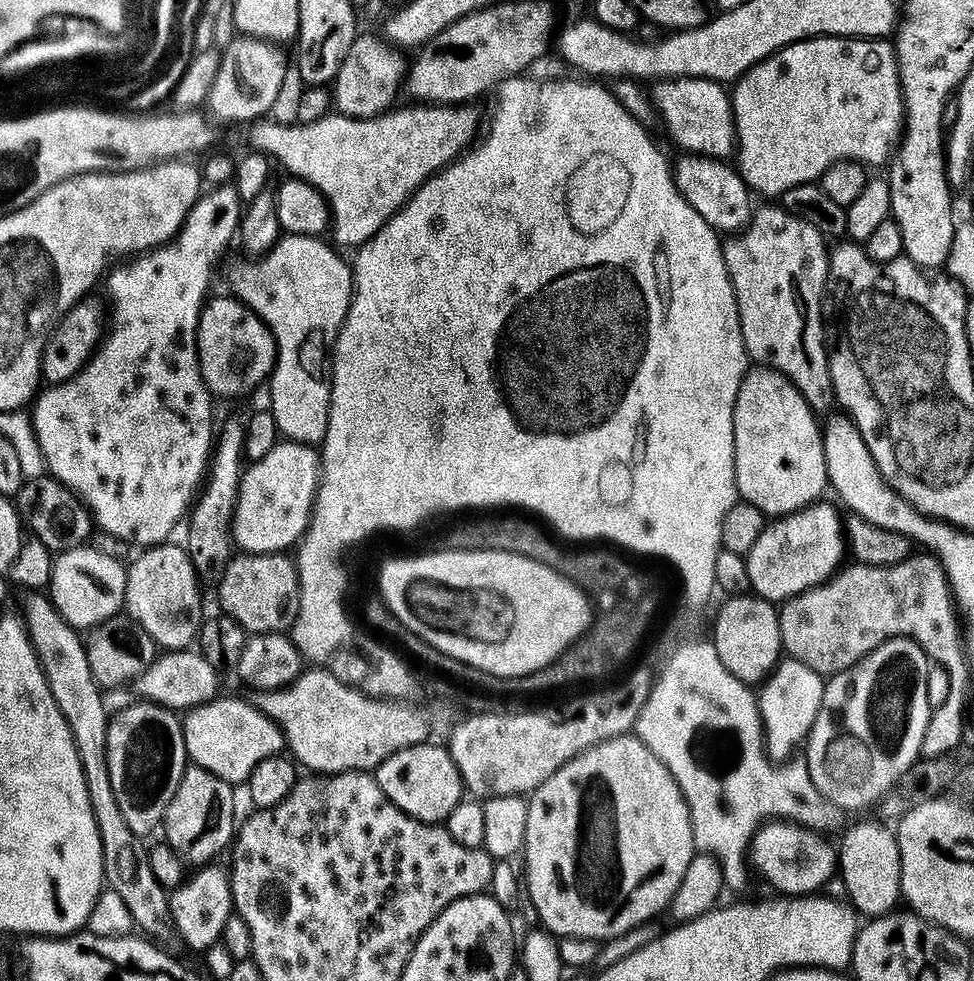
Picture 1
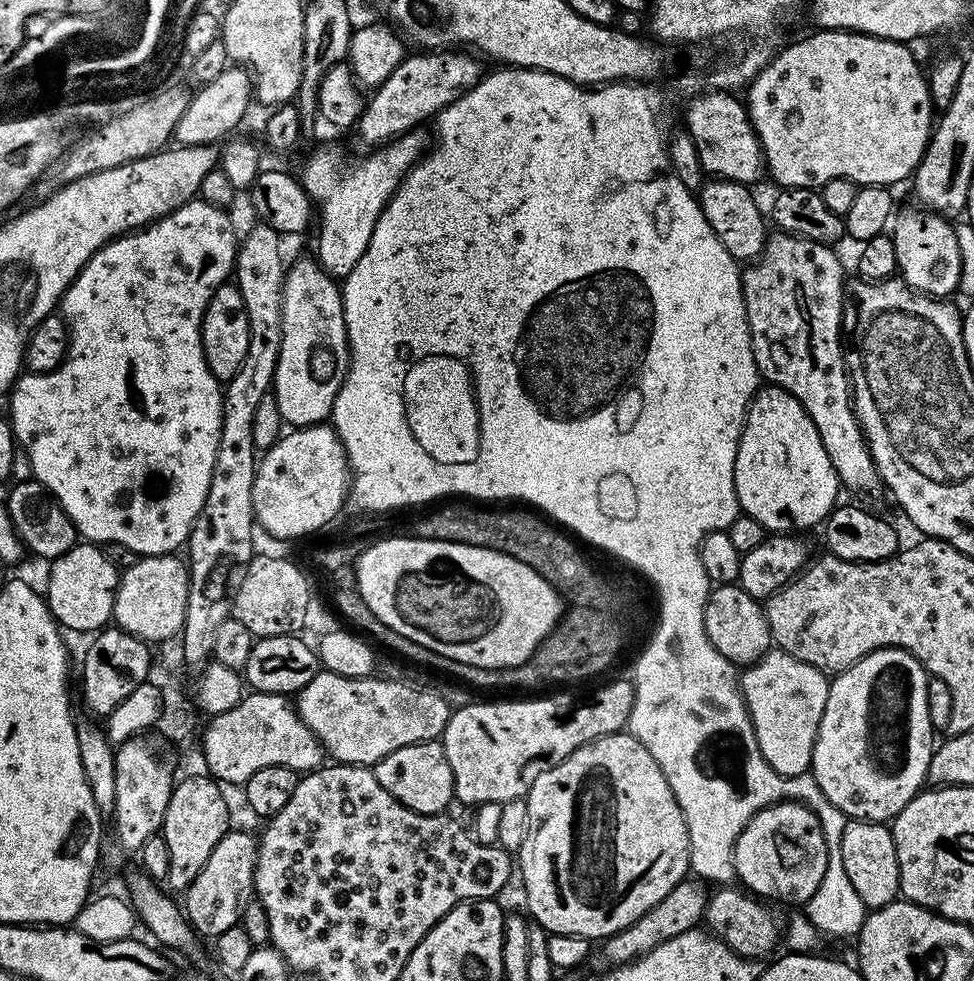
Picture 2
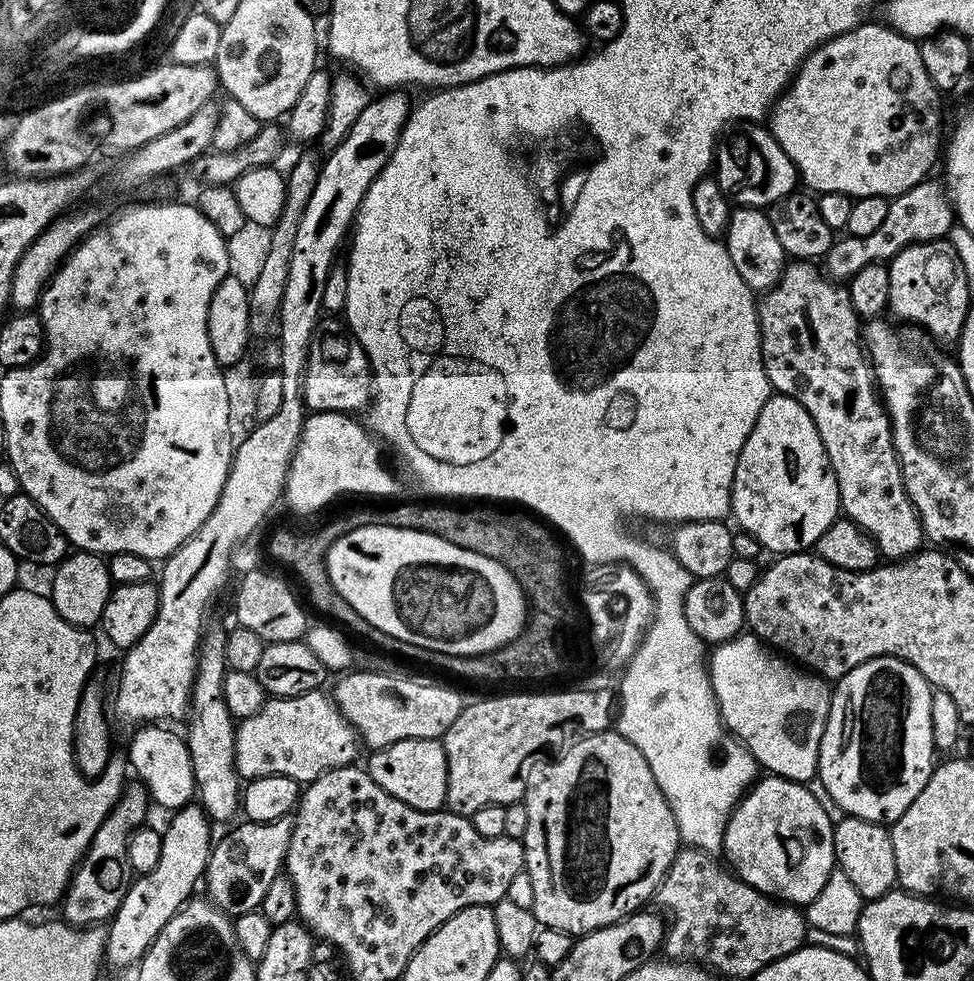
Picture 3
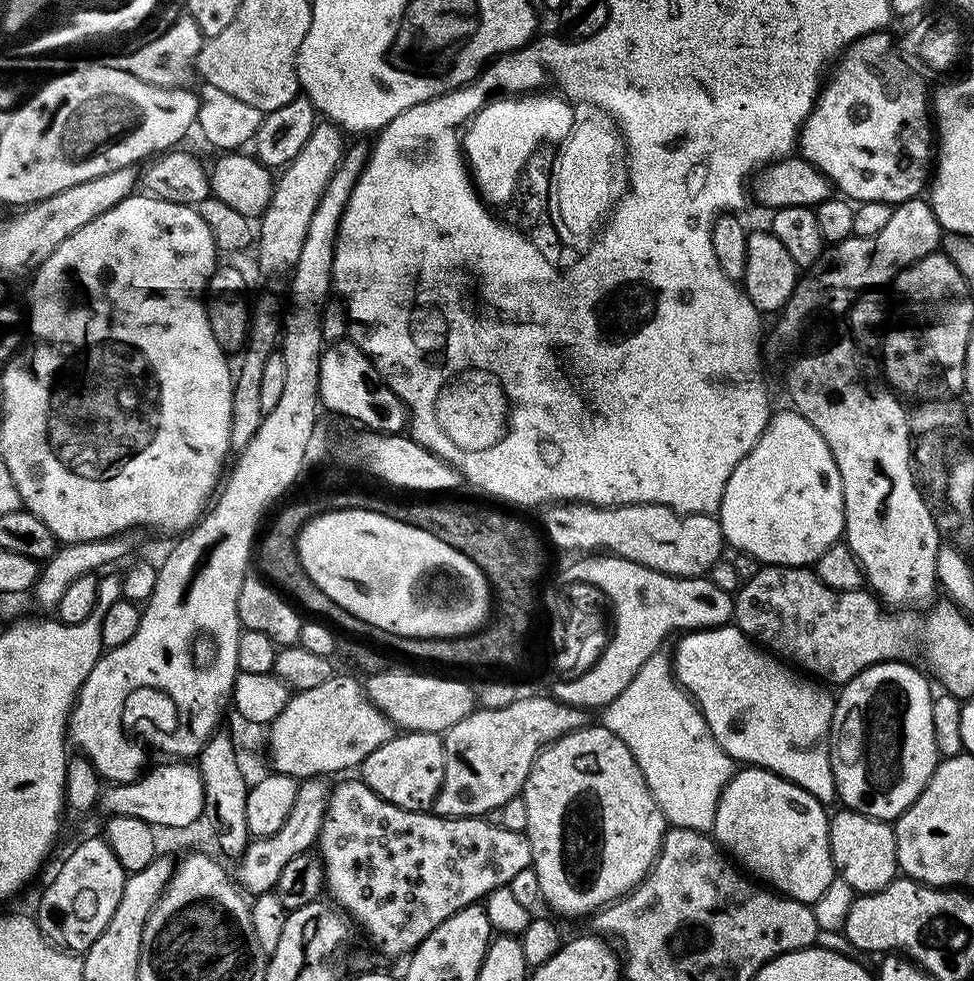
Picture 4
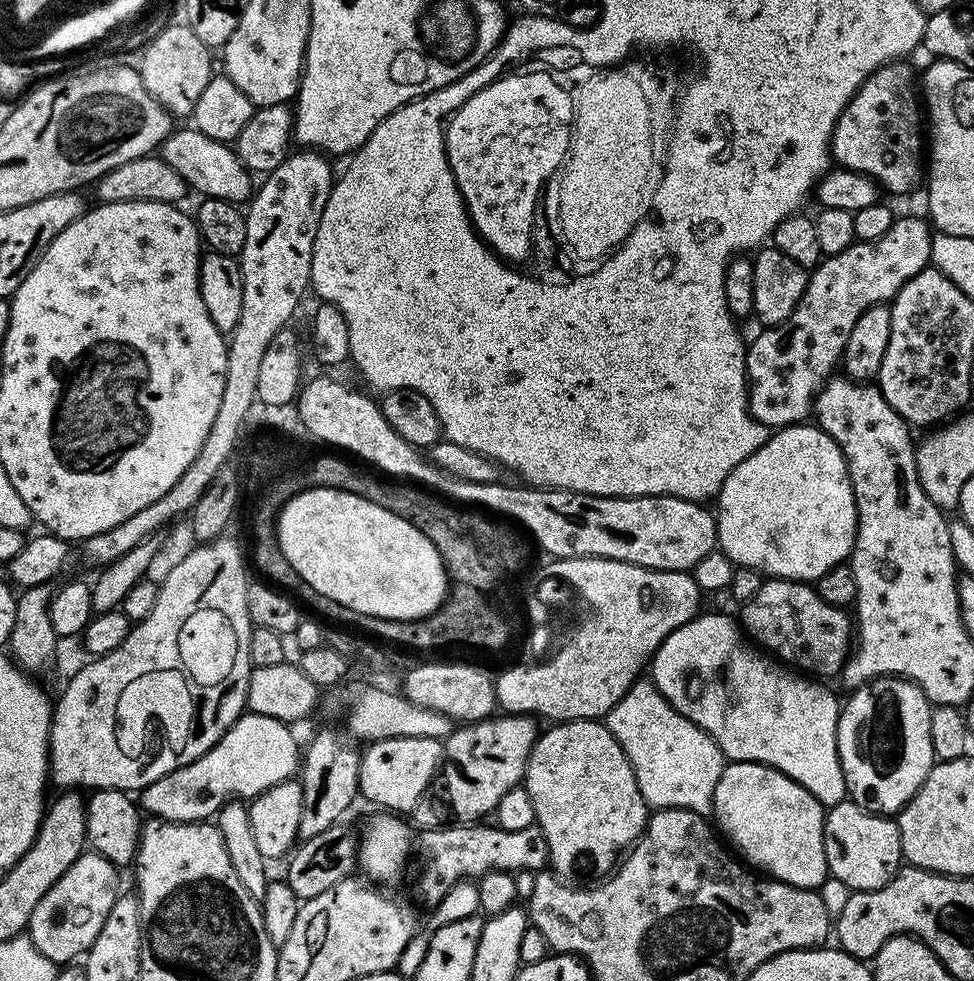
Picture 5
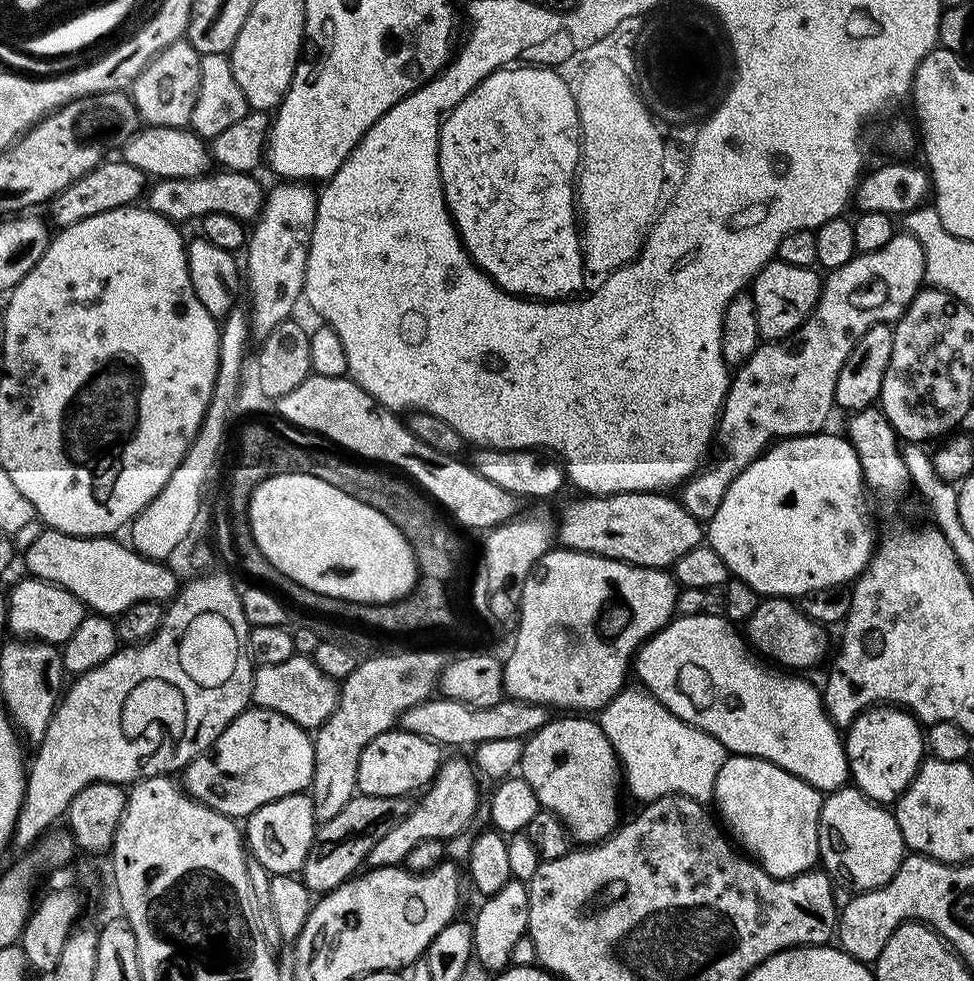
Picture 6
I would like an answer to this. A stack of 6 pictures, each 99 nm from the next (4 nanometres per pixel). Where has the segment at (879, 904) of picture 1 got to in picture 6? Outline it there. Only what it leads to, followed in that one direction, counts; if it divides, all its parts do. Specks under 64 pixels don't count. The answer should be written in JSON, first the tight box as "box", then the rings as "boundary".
{"box":[818,786,906,894],"boundary":[[[855,786],[839,788],[837,792],[829,792],[823,797],[818,818],[818,850],[819,863],[823,871],[827,872],[837,885],[846,888],[852,894],[869,892],[886,886],[886,882],[894,878],[898,866],[906,855],[902,830],[898,826],[895,815],[885,805],[878,804],[866,794],[862,794]]]}

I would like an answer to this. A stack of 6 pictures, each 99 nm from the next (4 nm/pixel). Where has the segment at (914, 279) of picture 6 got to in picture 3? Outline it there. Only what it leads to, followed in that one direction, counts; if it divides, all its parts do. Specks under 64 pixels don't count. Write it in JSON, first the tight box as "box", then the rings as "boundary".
{"box":[822,178,954,282],"boundary":[[[926,178],[918,186],[889,199],[886,219],[882,221],[882,226],[878,226],[878,230],[874,230],[874,234],[845,235],[844,240],[837,239],[827,256],[823,257],[822,264],[833,280],[847,282],[866,266],[891,261],[906,246],[945,239],[953,227],[954,209],[945,185],[935,184],[932,178]]]}

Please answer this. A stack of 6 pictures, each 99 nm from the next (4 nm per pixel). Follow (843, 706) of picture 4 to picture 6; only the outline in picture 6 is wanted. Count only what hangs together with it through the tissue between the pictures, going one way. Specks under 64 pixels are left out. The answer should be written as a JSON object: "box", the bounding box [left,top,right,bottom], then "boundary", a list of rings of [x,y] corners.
{"box":[846,706,926,806],"boundary":[[[877,706],[860,713],[846,732],[850,780],[862,794],[885,806],[900,799],[926,756],[926,736],[911,712],[899,706]]]}

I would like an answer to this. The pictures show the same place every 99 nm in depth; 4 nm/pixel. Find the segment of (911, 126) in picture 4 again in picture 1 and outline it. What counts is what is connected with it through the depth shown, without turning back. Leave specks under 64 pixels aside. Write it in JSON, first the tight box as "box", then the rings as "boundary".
{"box":[730,36,904,198],"boundary":[[[814,36],[806,40],[794,41],[794,43],[779,49],[772,56],[766,57],[749,69],[747,73],[735,81],[730,95],[732,98],[732,113],[736,123],[734,160],[738,165],[740,177],[747,182],[749,189],[753,193],[759,194],[761,192],[762,195],[768,196],[764,198],[778,198],[786,190],[790,190],[790,186],[819,181],[820,175],[831,164],[839,160],[857,160],[859,164],[865,166],[871,166],[871,164],[887,165],[893,159],[904,130],[904,95],[900,89],[900,71],[896,65],[896,49],[884,38]]]}

